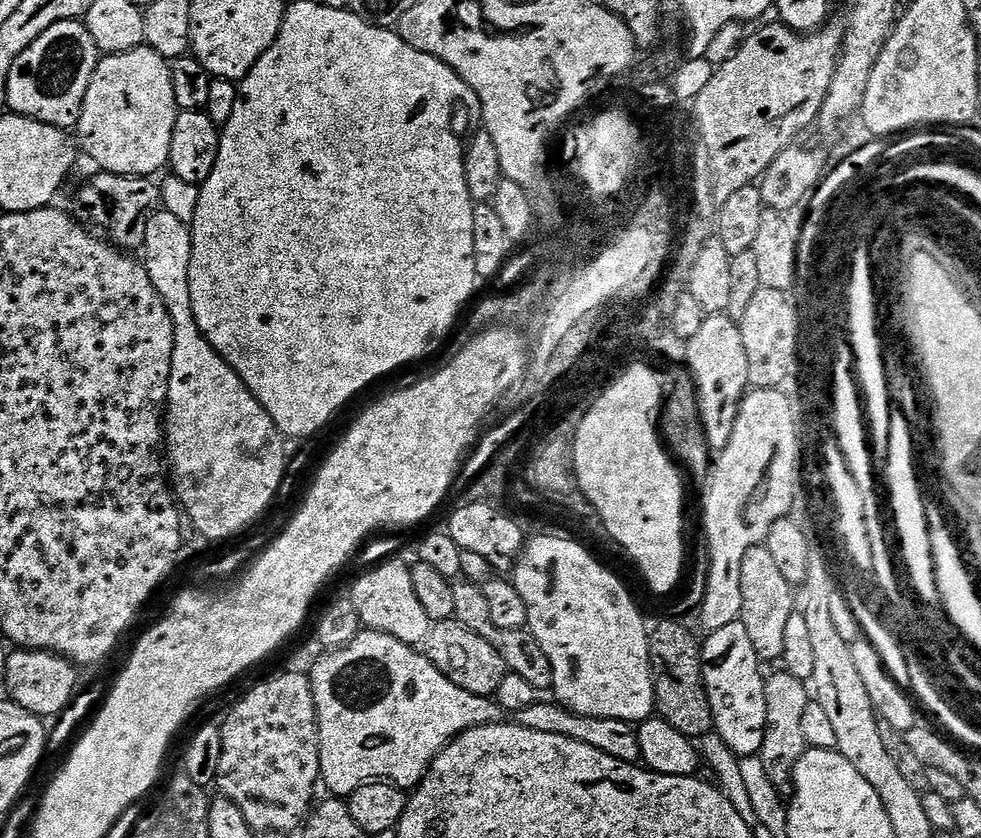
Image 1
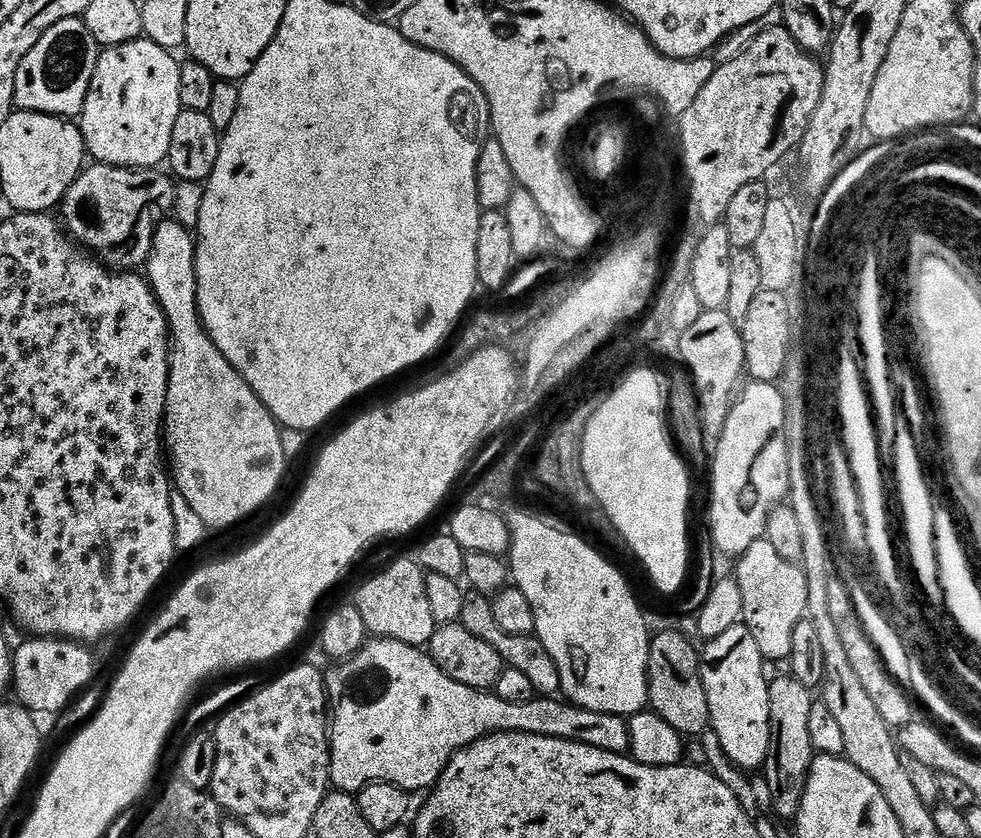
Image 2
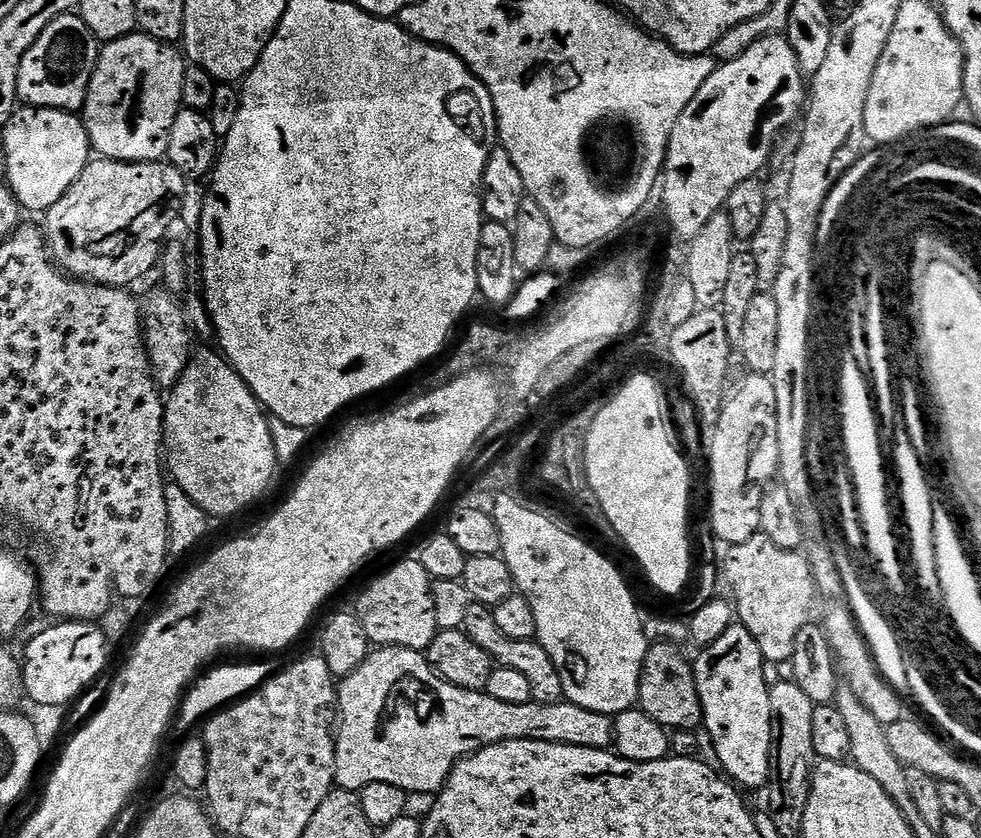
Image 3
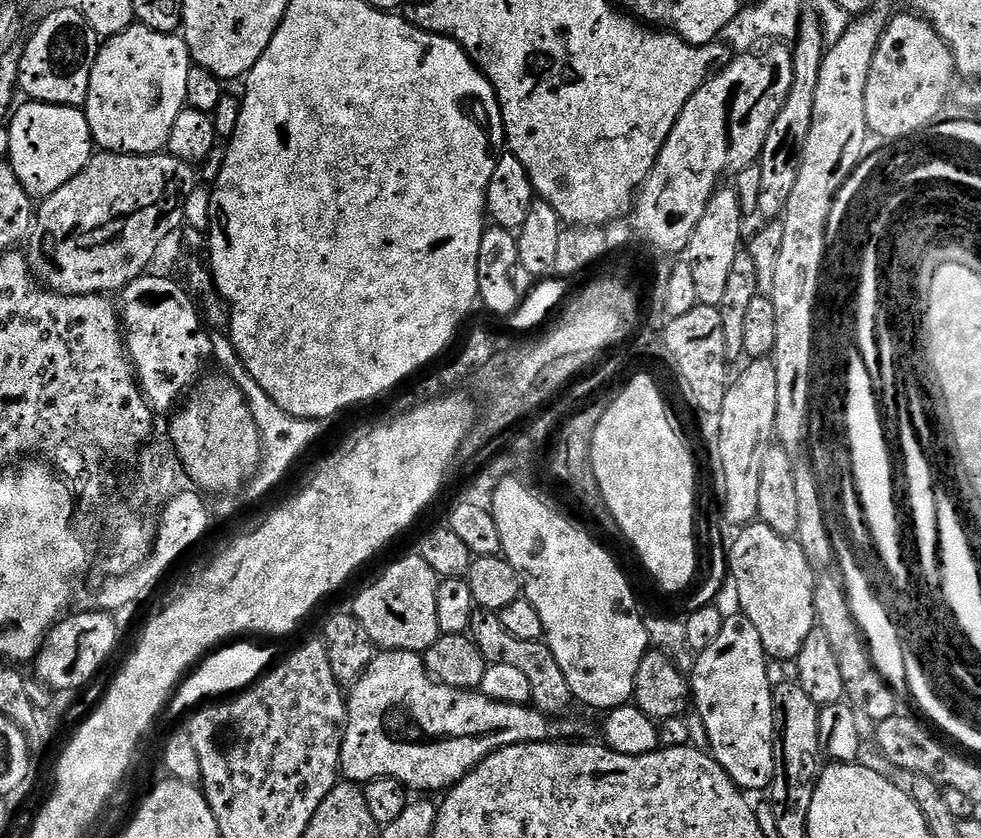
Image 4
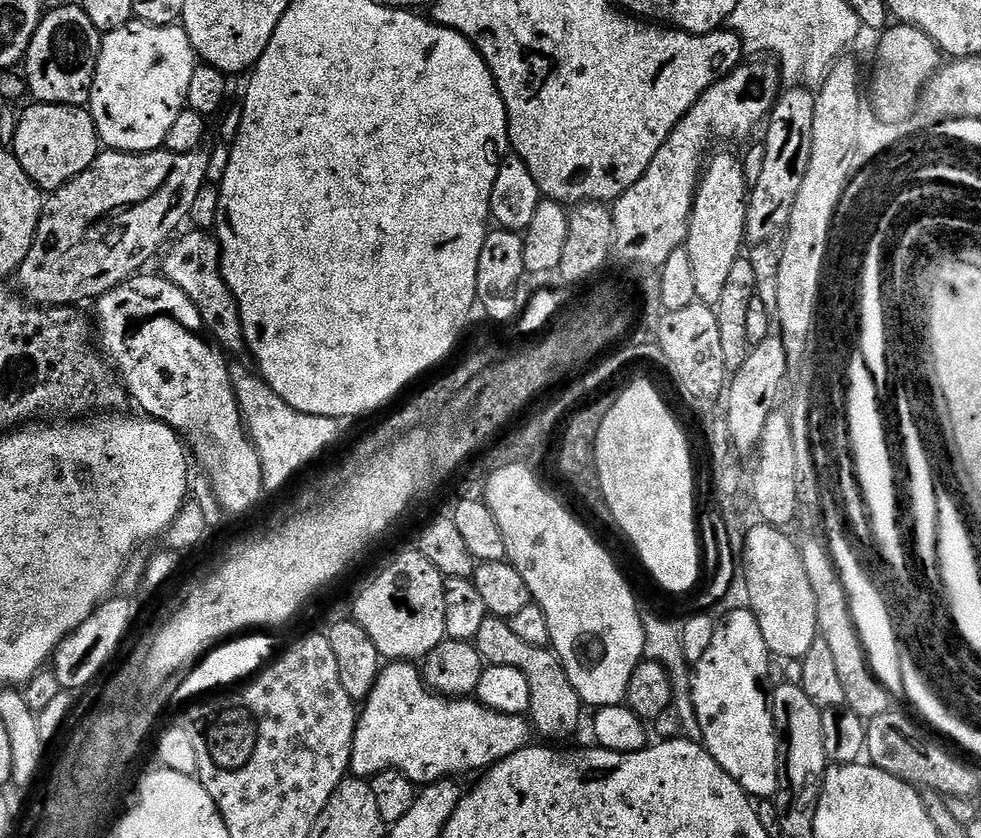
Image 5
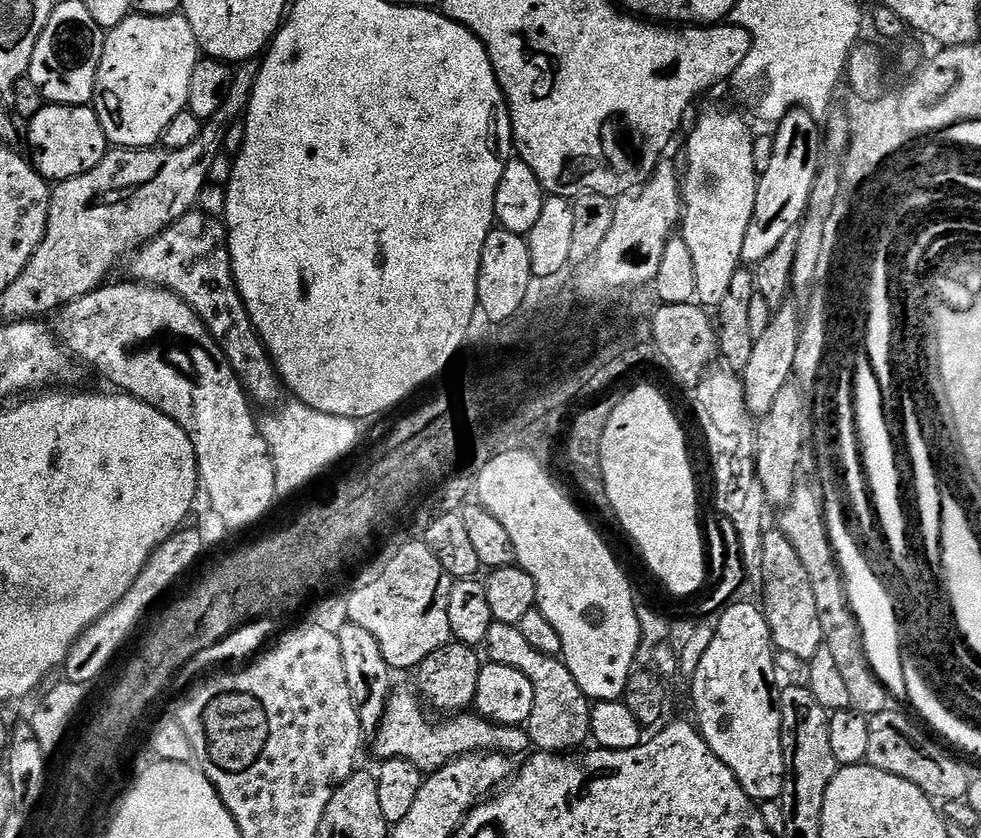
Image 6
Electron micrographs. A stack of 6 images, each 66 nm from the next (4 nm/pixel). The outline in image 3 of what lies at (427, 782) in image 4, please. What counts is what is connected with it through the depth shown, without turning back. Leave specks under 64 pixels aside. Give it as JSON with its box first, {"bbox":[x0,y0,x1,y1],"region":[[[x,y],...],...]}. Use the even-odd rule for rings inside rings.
{"bbox":[336,646,616,794],"region":[[[380,646],[369,651],[368,657],[349,676],[343,677],[338,684],[338,731],[336,732],[336,784],[348,792],[359,792],[360,789],[370,786],[374,782],[390,782],[390,786],[398,786],[409,794],[415,792],[439,793],[448,776],[454,770],[460,760],[473,756],[478,750],[486,746],[494,746],[498,742],[507,740],[537,740],[538,742],[558,742],[566,746],[582,746],[594,750],[608,750],[616,743],[616,721],[606,714],[598,714],[594,710],[586,710],[586,706],[561,702],[559,704],[543,704],[537,700],[530,702],[498,702],[498,698],[491,696],[487,690],[475,692],[454,686],[437,676],[432,664],[424,652],[415,652],[413,648],[394,648],[391,646]]]}

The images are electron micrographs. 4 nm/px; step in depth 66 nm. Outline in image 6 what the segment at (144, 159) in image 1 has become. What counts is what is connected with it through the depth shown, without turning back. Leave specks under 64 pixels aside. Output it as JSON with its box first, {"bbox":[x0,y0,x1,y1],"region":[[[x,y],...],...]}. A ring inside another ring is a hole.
{"bbox":[92,14,202,150],"region":[[[133,14],[110,29],[104,37],[102,62],[96,75],[96,92],[92,96],[92,104],[109,145],[137,150],[148,150],[159,145],[164,139],[166,126],[170,126],[170,122],[174,122],[174,118],[187,109],[190,78],[194,78],[194,66],[201,59],[202,53],[194,38],[194,30],[190,30],[190,22],[183,14]]]}

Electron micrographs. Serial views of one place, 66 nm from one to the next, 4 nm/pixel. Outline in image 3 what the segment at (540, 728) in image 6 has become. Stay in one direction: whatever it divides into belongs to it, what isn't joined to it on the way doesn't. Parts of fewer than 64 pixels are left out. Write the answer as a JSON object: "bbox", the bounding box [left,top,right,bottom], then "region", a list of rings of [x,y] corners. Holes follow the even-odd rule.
{"bbox":[463,603,565,704],"region":[[[472,603],[470,614],[466,616],[463,632],[468,635],[482,650],[492,656],[493,661],[501,668],[513,668],[518,674],[526,674],[530,681],[532,699],[543,704],[559,704],[565,699],[564,683],[560,677],[560,667],[553,662],[550,654],[541,646],[539,640],[515,640],[507,634],[502,634],[501,627],[492,617],[493,609],[485,604]]]}

